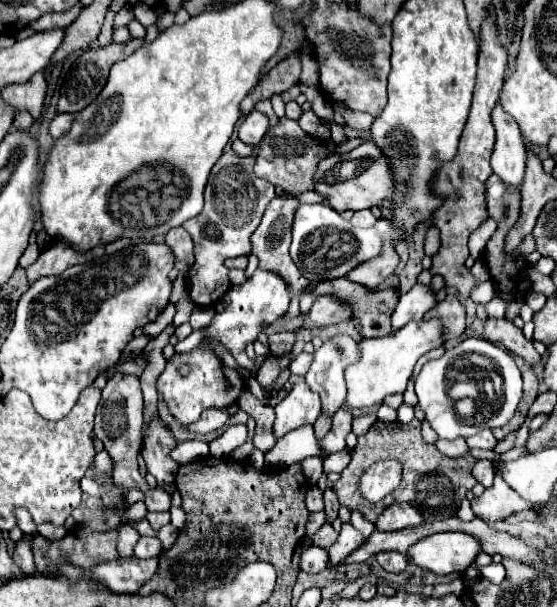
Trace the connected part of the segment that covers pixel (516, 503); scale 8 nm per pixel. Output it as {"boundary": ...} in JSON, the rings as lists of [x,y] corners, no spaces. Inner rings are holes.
{"boundary":[[[496,475],[494,485],[488,487],[482,497],[472,501],[472,511],[476,513],[476,517],[484,519],[486,523],[504,519],[512,513],[520,513],[526,509],[534,509],[530,503],[524,503],[524,499],[520,499],[520,495],[516,495],[516,491],[512,491],[512,487],[508,487],[508,483],[504,483],[502,475]]]}

